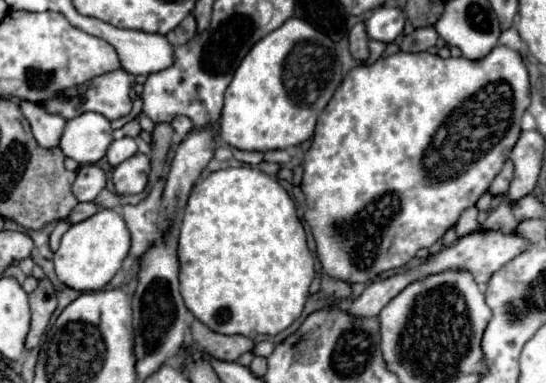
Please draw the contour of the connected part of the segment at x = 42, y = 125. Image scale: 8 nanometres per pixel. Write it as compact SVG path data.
M21 101L19 107L21 107L23 115L29 119L37 143L43 149L55 149L59 145L61 133L65 129L65 119L43 111L43 107L39 107L37 103L31 103L31 101Z

